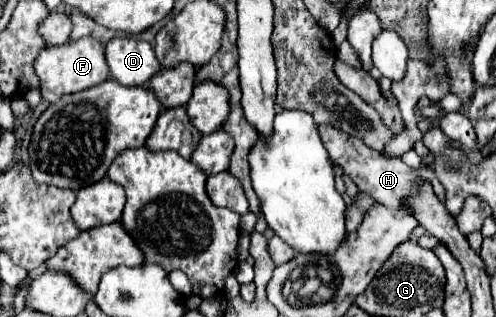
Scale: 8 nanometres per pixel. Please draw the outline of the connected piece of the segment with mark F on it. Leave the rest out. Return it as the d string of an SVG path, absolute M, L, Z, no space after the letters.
M80 37L78 41L68 41L64 45L46 47L34 61L34 69L42 81L40 85L42 97L50 103L58 101L66 93L76 93L76 91L94 87L110 77L106 57L104 57L104 45L94 37Z

